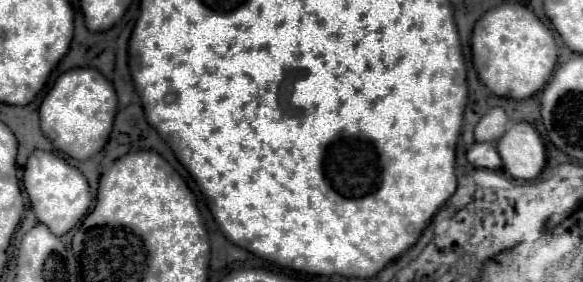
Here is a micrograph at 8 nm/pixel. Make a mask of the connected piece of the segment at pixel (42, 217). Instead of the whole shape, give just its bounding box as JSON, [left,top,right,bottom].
[22,149,92,237]

